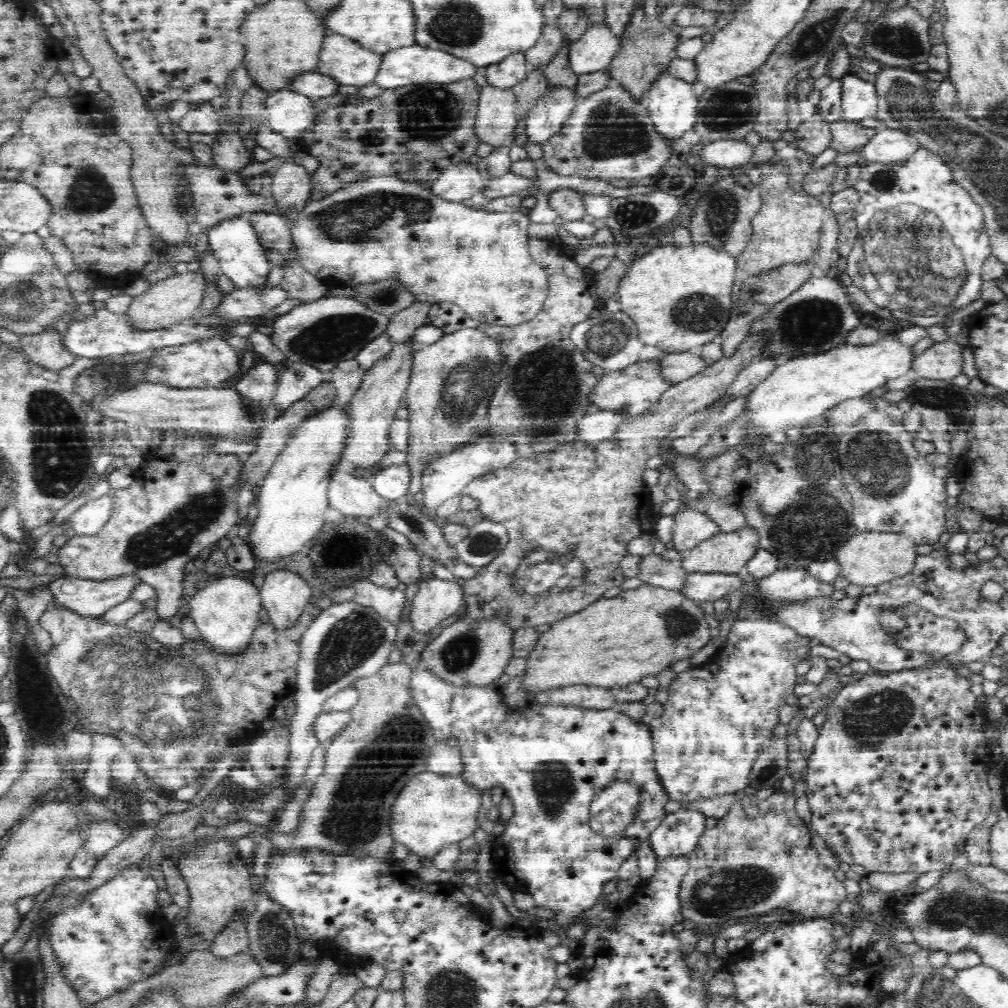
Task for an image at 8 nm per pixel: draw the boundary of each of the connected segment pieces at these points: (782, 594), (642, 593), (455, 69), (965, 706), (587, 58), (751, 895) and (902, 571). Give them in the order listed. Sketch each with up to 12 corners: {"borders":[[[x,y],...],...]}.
{"borders":[[[801,567],[759,579],[762,593],[777,598],[832,594],[832,583]],[[648,583],[550,625],[534,692],[626,686],[711,640],[698,602]],[[414,44],[381,56],[375,83],[457,82],[478,68]],[[916,604],[918,669],[825,709],[810,826],[870,872],[952,866],[989,814],[984,711]],[[605,16],[570,48],[578,75],[609,68],[622,52]],[[793,792],[745,795],[700,834],[681,886],[696,924],[848,899]],[[859,532],[836,552],[840,577],[877,586],[918,557],[903,533]]]}

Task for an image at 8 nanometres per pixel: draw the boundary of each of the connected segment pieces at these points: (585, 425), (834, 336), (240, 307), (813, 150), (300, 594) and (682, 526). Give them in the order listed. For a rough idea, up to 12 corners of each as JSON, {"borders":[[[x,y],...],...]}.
{"borders":[[[588,408],[576,440],[595,445],[612,438],[627,419]],[[835,273],[812,277],[752,324],[782,364],[859,325]],[[280,285],[240,288],[215,315],[262,317],[289,298]],[[817,112],[794,135],[797,149],[820,155],[833,140]],[[272,566],[259,589],[270,622],[288,627],[312,594],[306,580]],[[681,509],[673,517],[672,543],[679,552],[720,532],[700,511]]]}

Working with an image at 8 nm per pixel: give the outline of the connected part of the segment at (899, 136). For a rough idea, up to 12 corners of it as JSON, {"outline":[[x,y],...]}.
{"outline":[[881,127],[862,163],[906,162],[920,148],[904,131]]}

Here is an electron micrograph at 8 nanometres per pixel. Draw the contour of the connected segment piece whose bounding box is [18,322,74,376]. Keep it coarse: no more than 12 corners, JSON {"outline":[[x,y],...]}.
{"outline":[[50,322],[18,333],[33,364],[49,376],[74,362]]}

